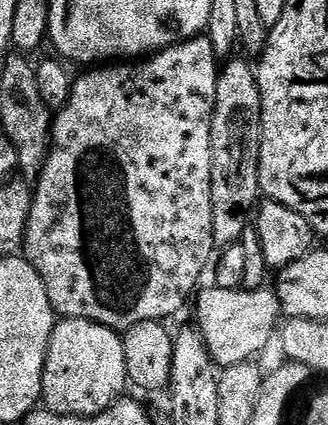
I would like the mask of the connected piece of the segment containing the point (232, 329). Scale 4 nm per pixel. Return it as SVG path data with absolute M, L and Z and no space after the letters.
M268 287L203 289L201 288L194 297L194 305L196 301L194 325L200 330L204 345L210 351L213 362L220 367L234 367L234 363L259 358L259 353L267 347L271 337L273 340L282 321L280 304L275 292Z

